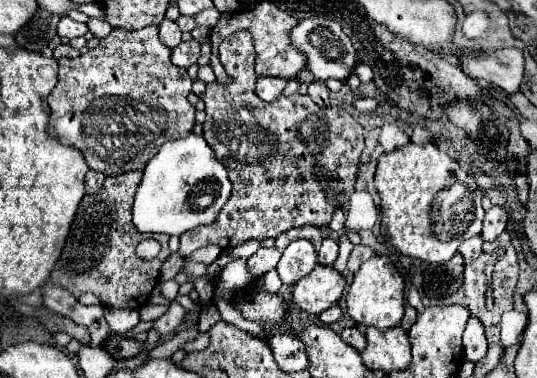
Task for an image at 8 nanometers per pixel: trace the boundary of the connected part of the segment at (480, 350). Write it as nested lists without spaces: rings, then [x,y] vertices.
[[[470,316],[466,330],[464,330],[464,356],[470,362],[478,362],[486,356],[486,336],[484,336],[484,326],[476,316]]]

